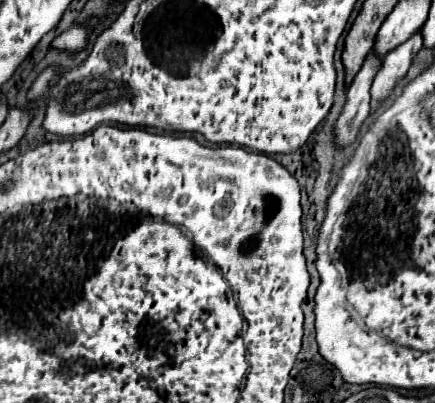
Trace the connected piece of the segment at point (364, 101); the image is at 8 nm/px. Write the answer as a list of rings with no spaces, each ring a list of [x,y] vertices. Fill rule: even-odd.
[[[370,49],[360,71],[356,73],[354,81],[350,83],[348,101],[346,101],[344,111],[342,111],[342,115],[334,127],[336,143],[340,143],[340,145],[352,143],[358,135],[362,121],[370,113],[370,85],[372,85],[376,73],[380,71],[380,65],[382,65],[380,61],[382,59],[374,53],[374,49]]]

